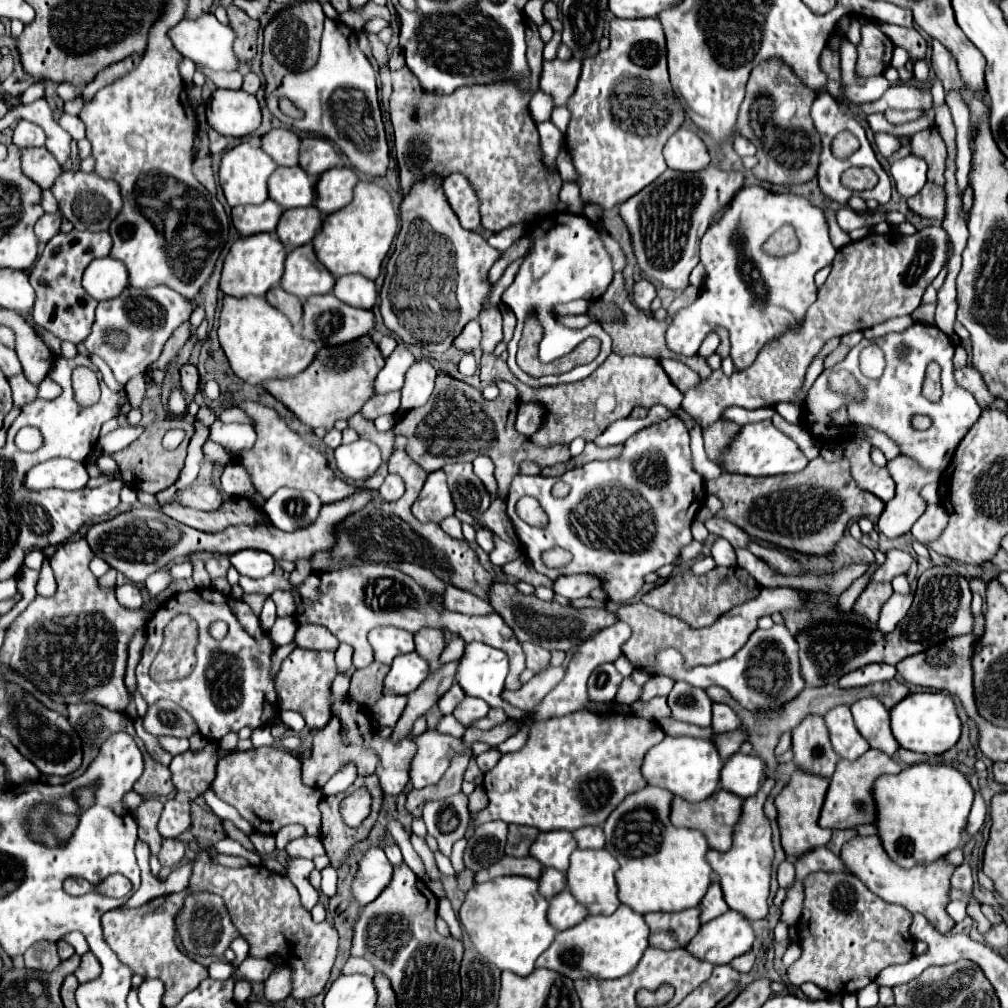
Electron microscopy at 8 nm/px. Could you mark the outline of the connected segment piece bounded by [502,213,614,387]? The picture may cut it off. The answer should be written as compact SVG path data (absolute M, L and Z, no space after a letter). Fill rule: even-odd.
M552 213L534 223L534 245L530 249L530 255L524 259L514 283L504 291L502 301L514 311L517 323L512 337L508 343L508 359L510 359L510 371L526 385L532 387L544 387L544 385L560 385L560 383L572 383L588 377L598 365L604 363L604 359L612 353L612 341L610 335L572 335L572 331L556 331L560 327L560 321L556 319L554 307L560 303L568 303L574 299L586 299L586 301L596 301L604 295L608 285L612 283L614 269L612 269L612 257L606 251L598 231L592 227L592 223L584 215L572 215L572 213ZM530 309L536 309L538 319L544 325L544 337L540 341L540 361L550 363L558 357L568 355L578 343L582 343L588 337L598 337L602 341L600 355L596 361L582 365L582 371L568 371L562 375L544 375L544 377L530 377L516 365L516 351L518 351L518 341L522 337L522 327L524 319Z

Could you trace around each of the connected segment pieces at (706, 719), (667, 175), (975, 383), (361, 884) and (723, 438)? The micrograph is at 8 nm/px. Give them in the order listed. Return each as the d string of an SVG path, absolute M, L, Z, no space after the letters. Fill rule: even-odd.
M678 681L670 691L670 709L674 719L708 727L712 721L712 701L704 689L696 689L684 681Z
M706 167L696 173L680 173L666 169L656 183L650 183L640 193L620 205L620 215L632 233L632 245L642 273L660 281L670 291L682 291L690 285L688 277L698 265L698 245L712 217L726 207L742 189L742 171L720 171Z
M967 365L962 369L955 370L954 377L956 377L956 383L958 383L960 387L968 389L968 391L976 397L976 401L982 405L982 409L984 409L984 407L990 407L990 403L994 403L996 397L988 391L982 375L980 375L975 368Z
M370 847L358 861L358 873L352 881L352 897L360 907L374 901L392 879L392 863L384 855L382 847Z
M716 421L702 429L704 435L704 447L710 461L716 461L716 449L724 449L724 443L728 443L728 435L736 435L736 423L732 421Z

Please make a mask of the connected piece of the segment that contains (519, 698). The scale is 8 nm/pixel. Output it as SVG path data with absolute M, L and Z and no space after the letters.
M548 667L544 673L534 675L518 691L504 691L504 699L524 713L532 713L534 707L564 679L566 667Z

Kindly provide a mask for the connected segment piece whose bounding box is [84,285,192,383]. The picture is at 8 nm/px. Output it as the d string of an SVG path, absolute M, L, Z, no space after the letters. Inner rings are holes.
M160 285L152 289L136 289L136 287L126 287L118 297L110 301L100 301L96 309L96 321L92 325L92 333L86 337L84 347L90 355L102 357L110 369L114 371L116 379L120 383L126 383L130 377L146 371L162 353L164 343L172 335L172 331L182 325L184 321L190 319L192 307L188 301L184 301L182 295L176 291ZM106 329L122 329L130 335L130 343L122 351L114 351L104 343L104 331Z

